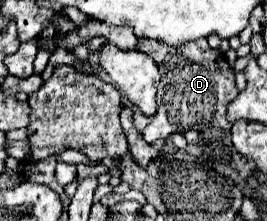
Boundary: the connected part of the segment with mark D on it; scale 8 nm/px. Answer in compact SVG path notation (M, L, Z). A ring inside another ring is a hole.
M196 40L196 46L198 46L198 52L202 52L200 58L204 56L204 60L200 62L192 62L184 58L178 52L178 48L172 48L160 42L156 42L156 48L150 54L160 66L162 80L158 84L158 94L156 94L158 112L142 132L142 138L148 144L188 128L194 128L198 132L204 128L224 128L224 130L232 128L232 122L226 118L226 106L238 94L234 84L234 70L226 62L224 54L220 54L218 50L212 50L206 40Z

